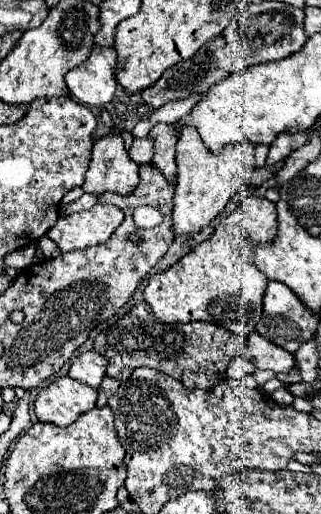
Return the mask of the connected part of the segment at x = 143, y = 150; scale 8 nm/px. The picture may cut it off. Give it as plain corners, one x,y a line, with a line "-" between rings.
134,138
134,144
130,148
130,158
136,162
136,164
150,164
152,162
152,156
154,156
154,142
152,138

